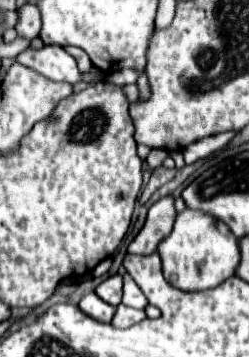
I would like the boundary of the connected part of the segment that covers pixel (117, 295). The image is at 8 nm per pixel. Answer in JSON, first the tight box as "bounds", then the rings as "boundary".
{"bounds":[96,275,122,305],"boundary":[[[112,275],[108,277],[106,281],[102,281],[98,287],[96,287],[96,295],[110,303],[110,305],[118,305],[122,301],[122,275]]]}

